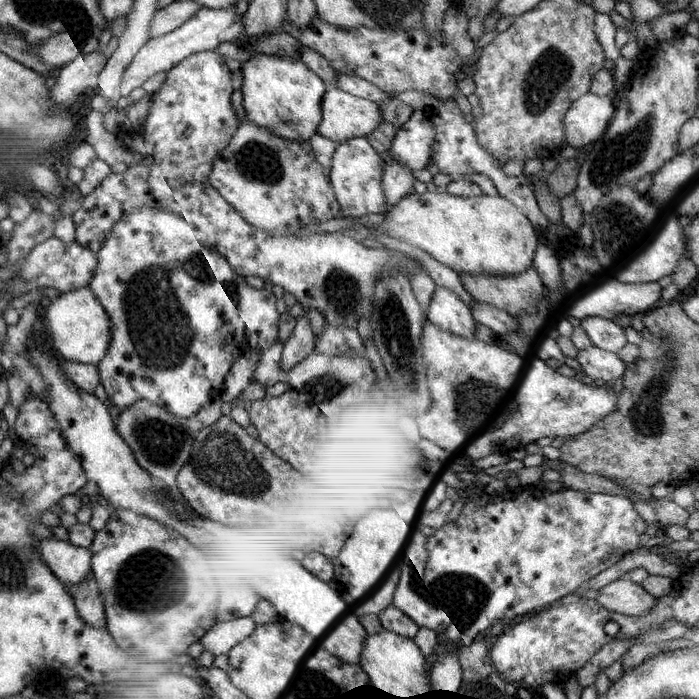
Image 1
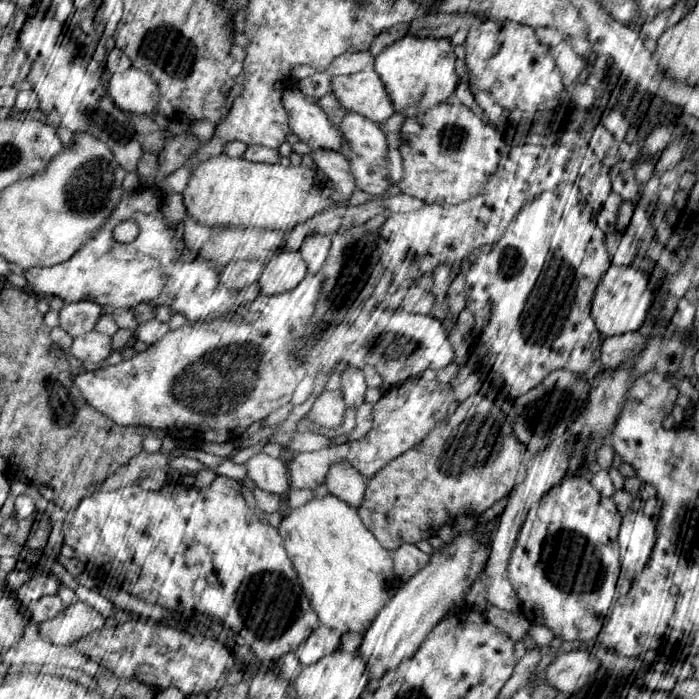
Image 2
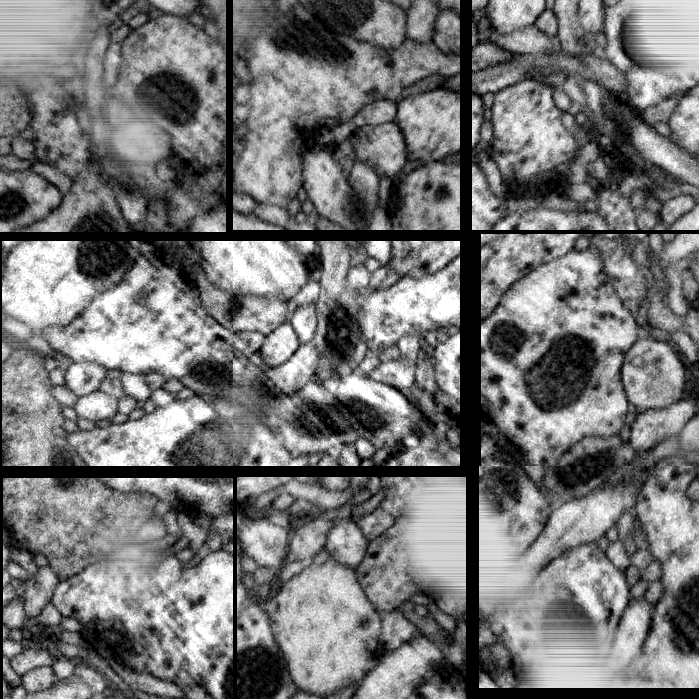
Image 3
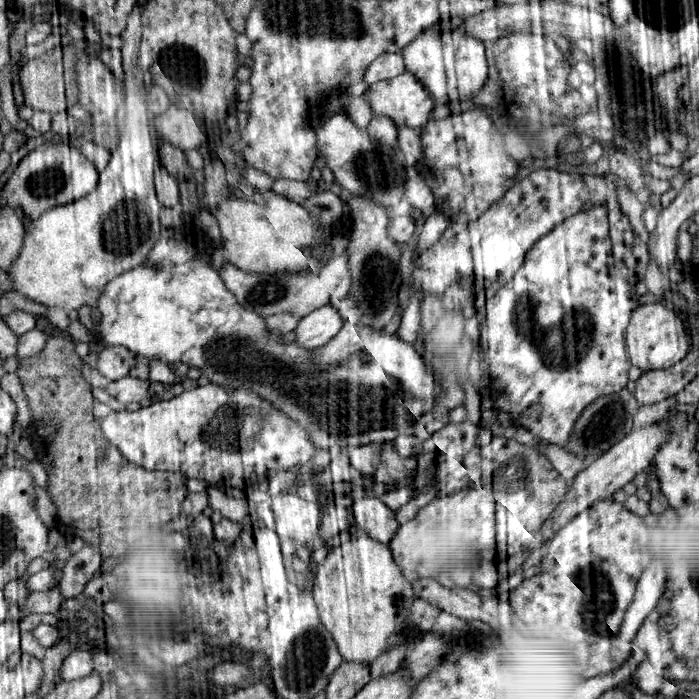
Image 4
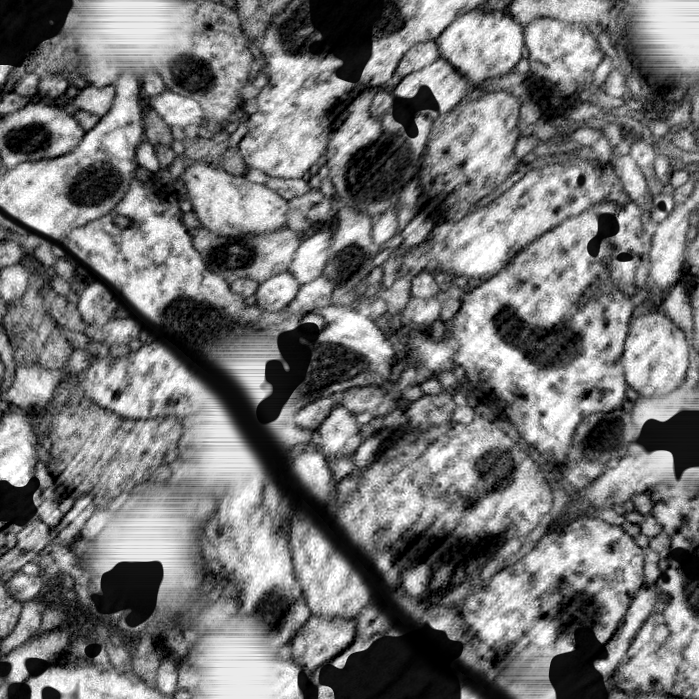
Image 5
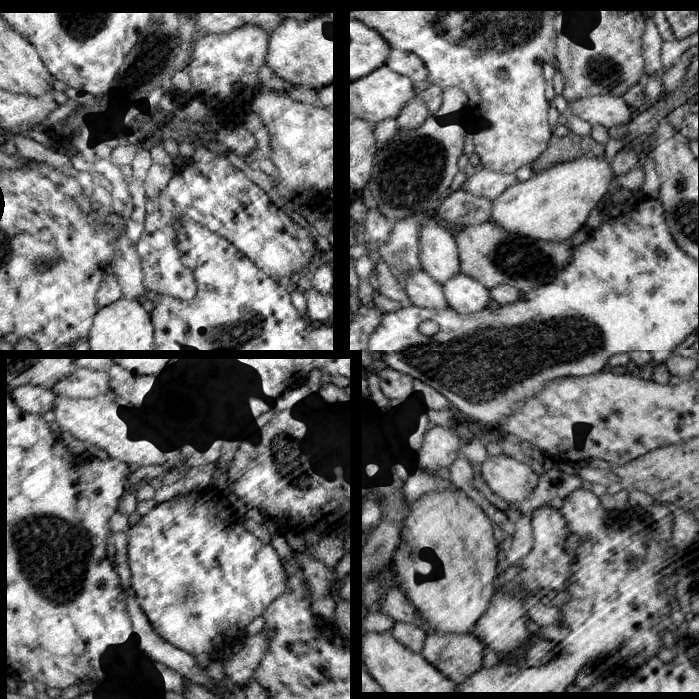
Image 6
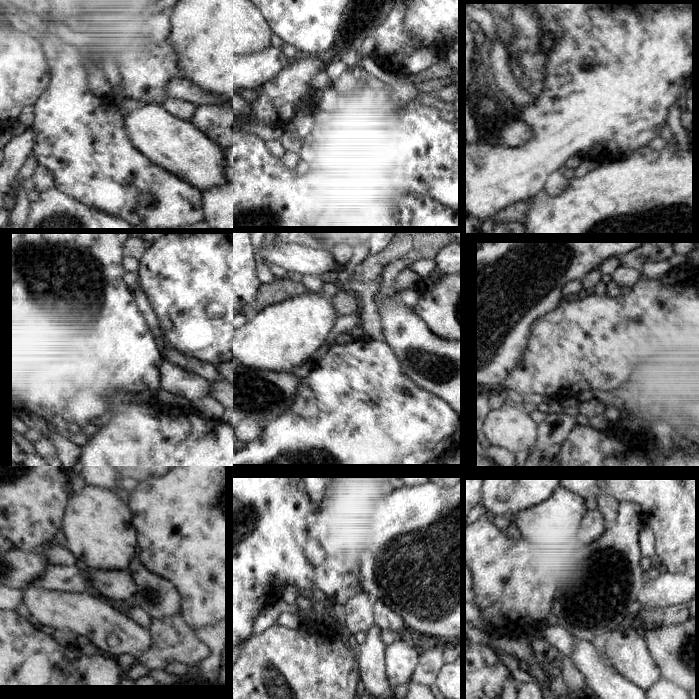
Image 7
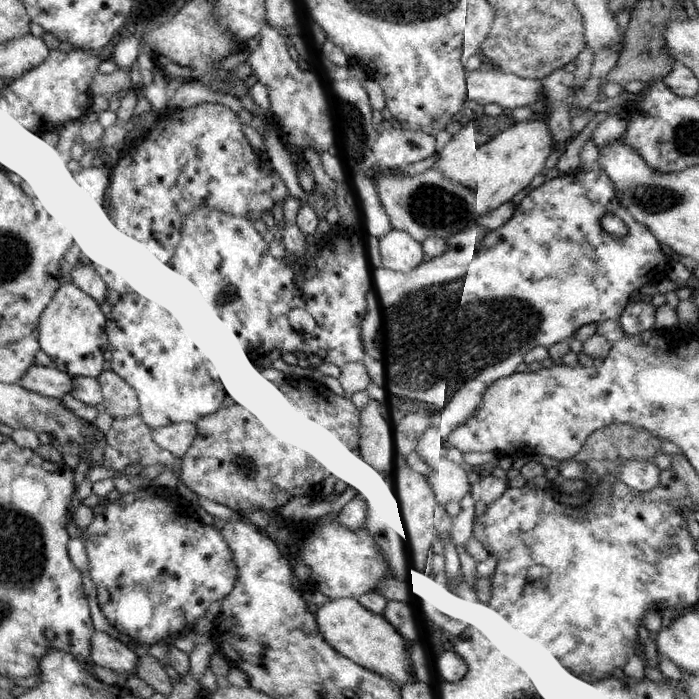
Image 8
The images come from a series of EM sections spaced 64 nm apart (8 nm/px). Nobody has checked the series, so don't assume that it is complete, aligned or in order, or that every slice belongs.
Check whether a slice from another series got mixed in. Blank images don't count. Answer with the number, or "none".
none

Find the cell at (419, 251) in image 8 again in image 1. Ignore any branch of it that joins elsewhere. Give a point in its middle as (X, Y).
(447, 310)

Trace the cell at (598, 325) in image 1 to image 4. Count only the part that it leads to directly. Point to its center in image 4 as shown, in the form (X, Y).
(114, 362)

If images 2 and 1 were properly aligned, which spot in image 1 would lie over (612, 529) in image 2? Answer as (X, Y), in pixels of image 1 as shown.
(98, 556)

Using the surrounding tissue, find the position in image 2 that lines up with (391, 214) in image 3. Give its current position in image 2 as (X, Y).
(401, 153)

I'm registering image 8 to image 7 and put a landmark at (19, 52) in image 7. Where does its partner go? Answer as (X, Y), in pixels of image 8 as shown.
(208, 549)

